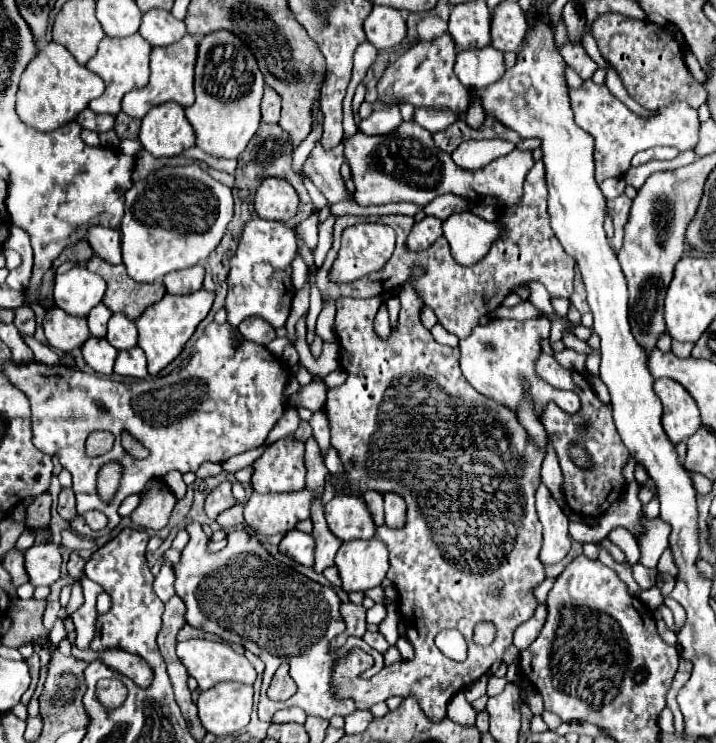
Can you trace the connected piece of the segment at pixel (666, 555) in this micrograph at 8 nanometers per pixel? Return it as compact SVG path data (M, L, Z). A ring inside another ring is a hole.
M670 547L662 553L662 557L660 557L660 561L658 561L658 571L660 571L660 573L670 573L672 577L676 577L678 567L674 565L674 555L672 555L672 549L670 549Z

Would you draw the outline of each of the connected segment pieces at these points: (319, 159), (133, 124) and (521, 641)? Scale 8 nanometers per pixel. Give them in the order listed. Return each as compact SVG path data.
M318 143L302 167L302 173L324 193L328 203L352 201L352 193L346 189L344 179L340 175L342 161L344 161L344 145L324 151Z
M124 113L116 115L116 125L114 131L118 133L120 139L138 139L140 133L140 121L134 117L128 117Z
M540 603L540 605L536 607L536 613L534 613L526 623L522 623L522 625L516 629L516 633L514 633L514 645L516 645L520 651L526 649L526 647L536 639L536 635L542 631L544 621L546 621L546 603Z

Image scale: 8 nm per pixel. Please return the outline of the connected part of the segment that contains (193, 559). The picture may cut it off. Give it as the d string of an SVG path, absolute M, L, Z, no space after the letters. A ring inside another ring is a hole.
M200 523L186 525L186 531L190 535L190 541L182 551L180 563L176 565L174 583L176 595L186 605L186 623L214 633L224 641L238 643L264 661L266 669L258 701L258 717L262 721L270 721L276 709L292 705L304 709L306 715L316 715L322 719L332 719L334 715L346 717L354 713L354 699L336 703L330 695L330 663L340 657L342 651L348 653L348 649L360 647L374 657L372 669L360 675L363 679L370 679L384 667L384 657L358 637L348 637L342 647L330 649L330 641L346 629L346 625L340 623L340 599L334 589L324 585L320 585L320 591L316 589L318 585L312 585L310 589L310 579L306 575L278 563L264 549L264 545L246 531L230 531L226 547L216 553L210 553L206 549L208 537L204 535ZM282 661L290 665L290 677L296 681L298 691L288 701L272 701L266 695L266 689L276 667Z

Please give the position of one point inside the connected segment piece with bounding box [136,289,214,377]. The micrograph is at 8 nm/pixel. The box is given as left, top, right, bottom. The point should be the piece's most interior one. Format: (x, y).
(163, 330)

